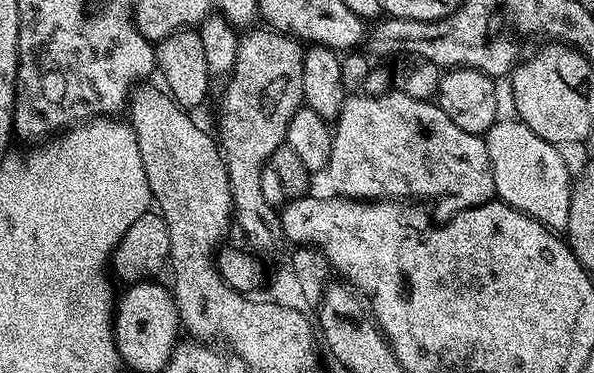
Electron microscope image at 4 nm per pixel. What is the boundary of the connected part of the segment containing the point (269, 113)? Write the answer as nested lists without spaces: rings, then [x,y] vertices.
[[[271,28],[260,29],[240,38],[236,63],[223,83],[218,145],[228,169],[235,225],[238,230],[240,226],[247,245],[257,255],[265,256],[274,253],[285,237],[277,207],[266,204],[262,197],[262,168],[271,163],[273,152],[285,145],[290,120],[294,120],[294,112],[302,109],[305,47],[297,39],[277,34]]]

